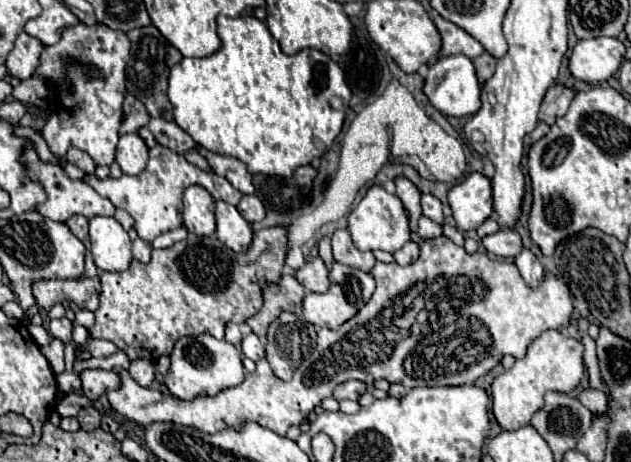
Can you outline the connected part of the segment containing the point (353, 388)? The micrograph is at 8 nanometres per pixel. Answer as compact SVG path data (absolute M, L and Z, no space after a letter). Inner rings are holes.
M345 381L345 383L337 385L337 389L333 391L333 397L337 401L341 401L341 399L357 401L363 393L365 393L365 383L361 383L361 381Z

